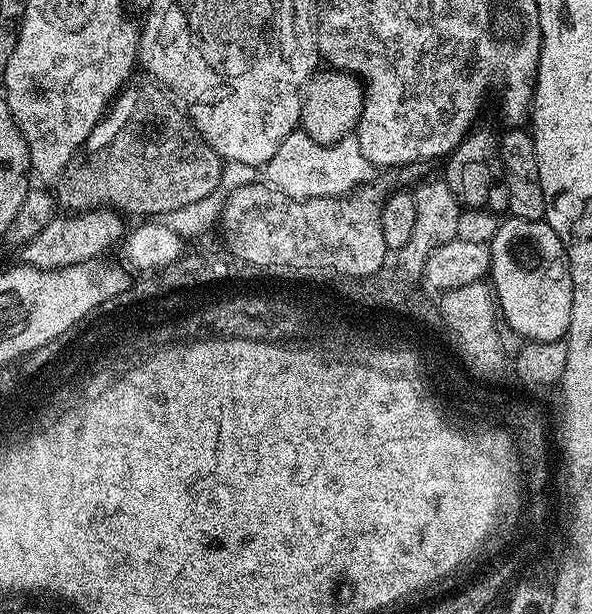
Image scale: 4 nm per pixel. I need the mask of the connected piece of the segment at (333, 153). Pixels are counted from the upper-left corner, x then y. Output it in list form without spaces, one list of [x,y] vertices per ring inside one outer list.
[[[300,129],[287,136],[283,145],[279,145],[279,153],[275,153],[263,167],[264,178],[292,199],[348,196],[356,188],[353,187],[356,183],[368,181],[369,171],[371,164],[367,157],[363,157],[356,138],[346,137],[332,145],[322,145]]]

